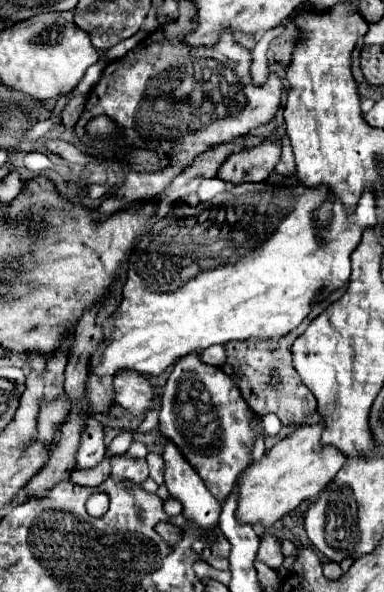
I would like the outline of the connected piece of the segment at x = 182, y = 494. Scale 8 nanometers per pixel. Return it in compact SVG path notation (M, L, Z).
M173 441L165 443L163 449L165 459L165 485L169 495L183 503L183 515L195 523L201 531L211 531L221 513L219 501L209 493L197 471L181 457L181 451L173 445Z

